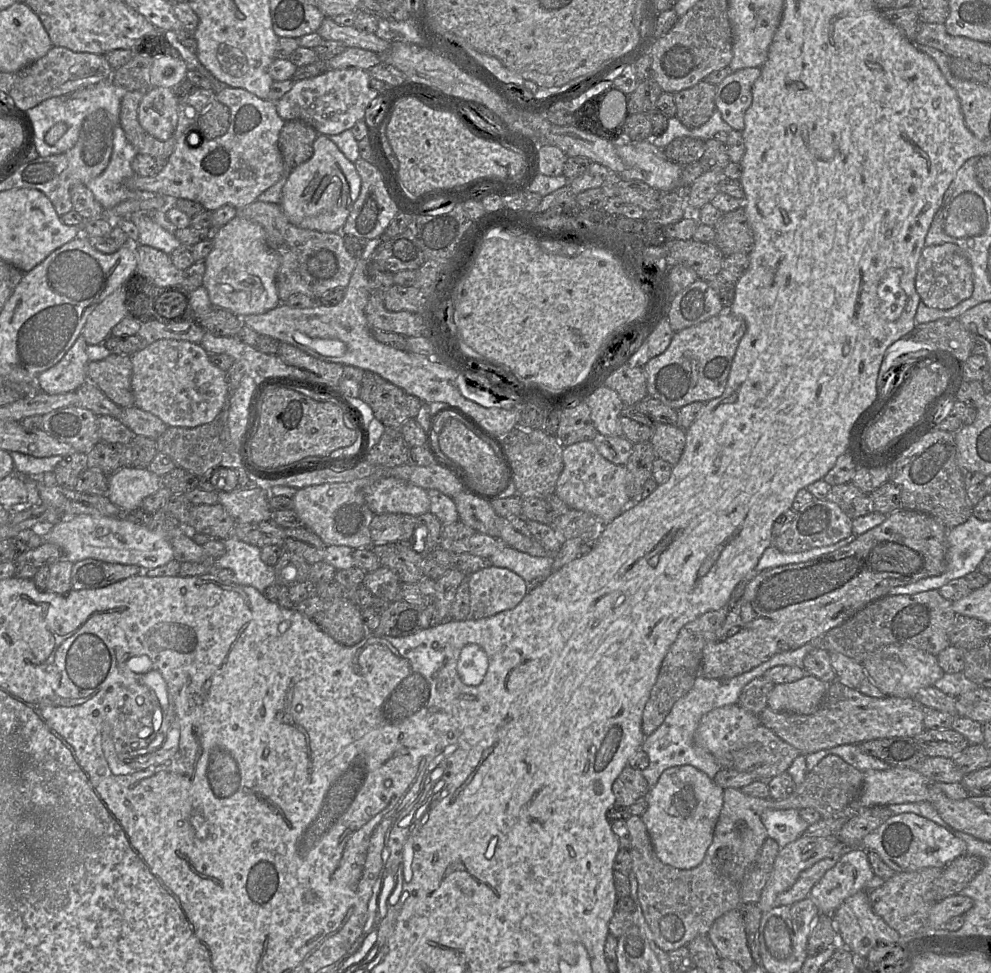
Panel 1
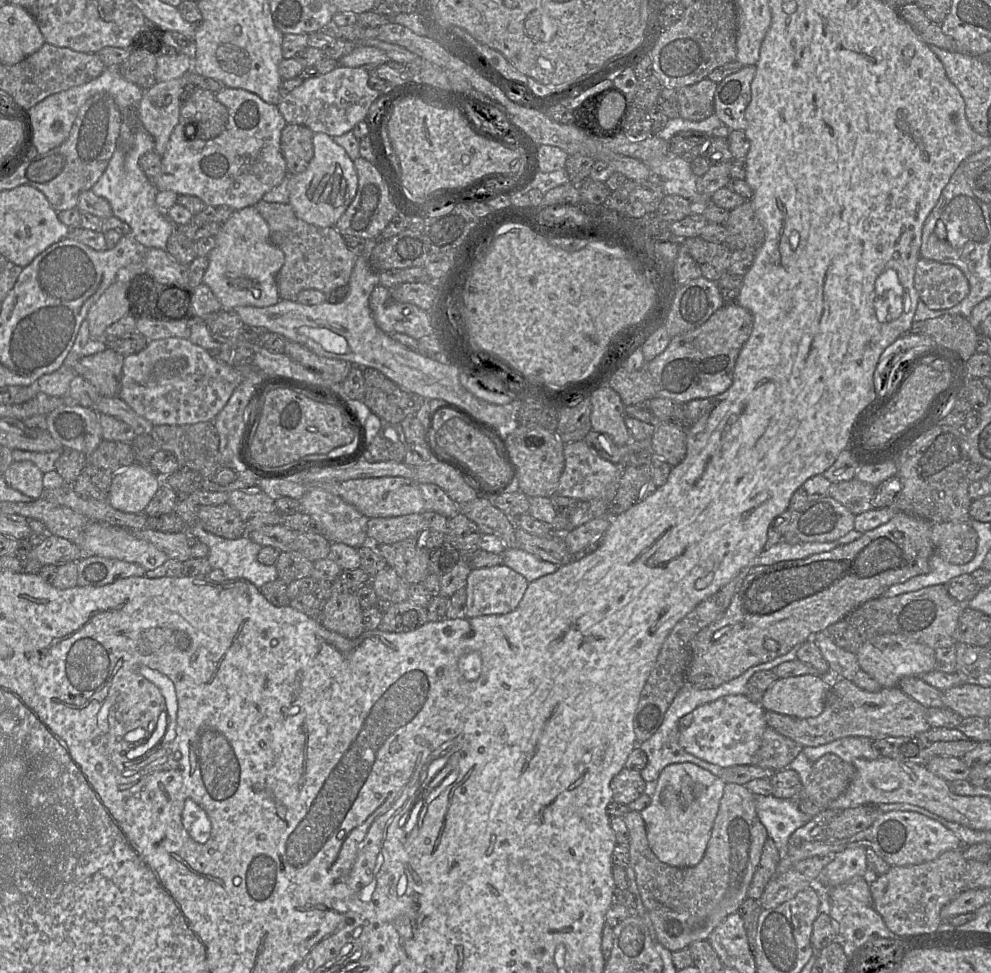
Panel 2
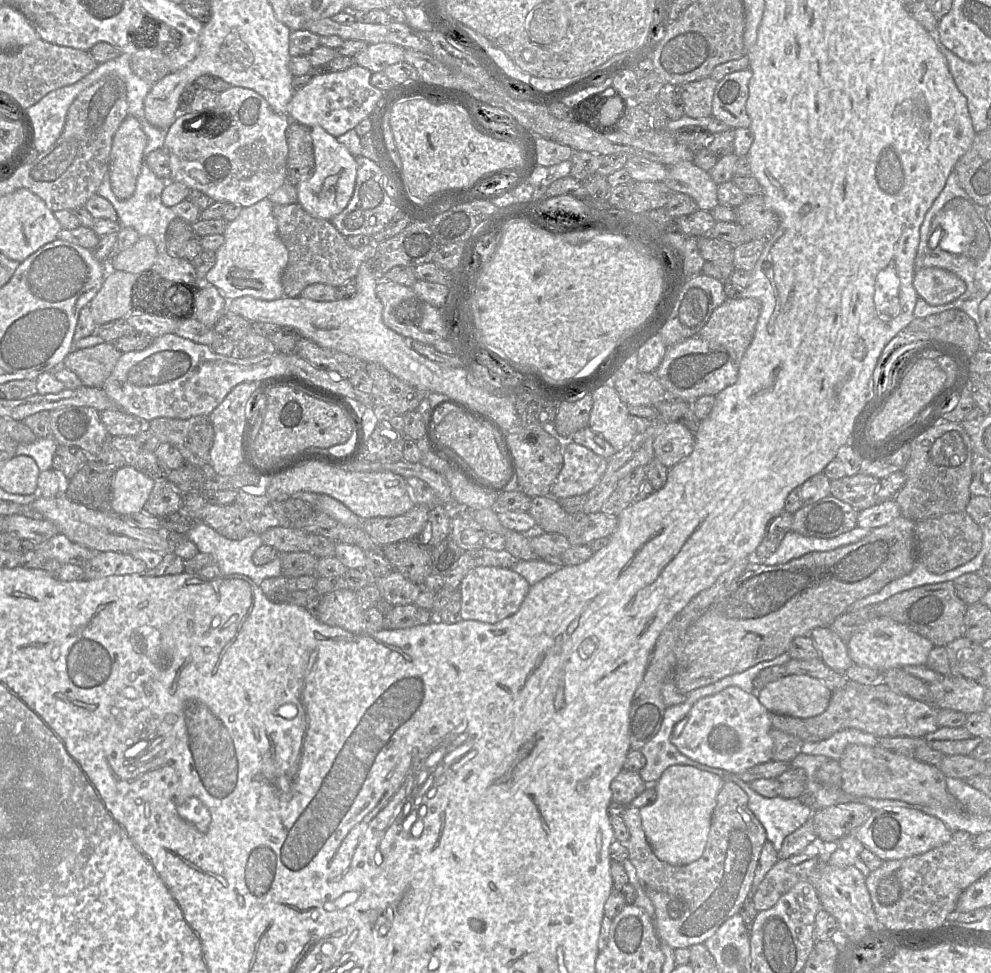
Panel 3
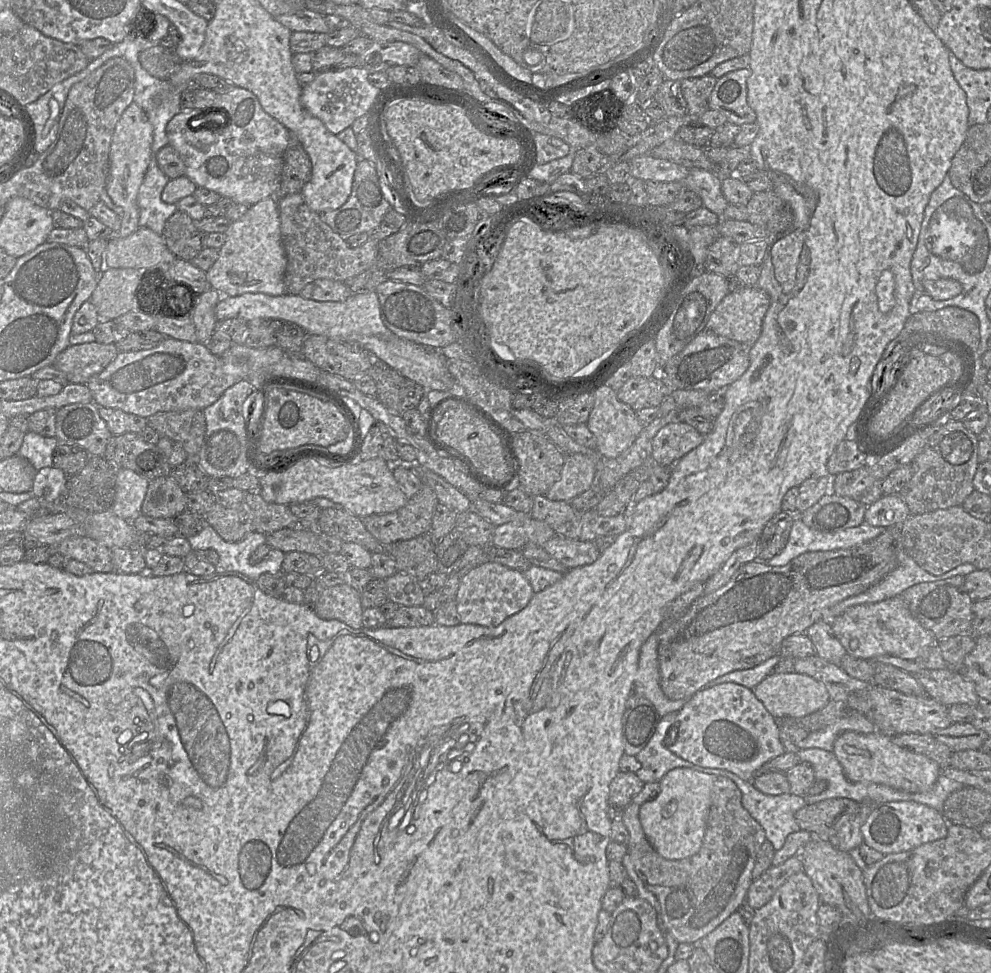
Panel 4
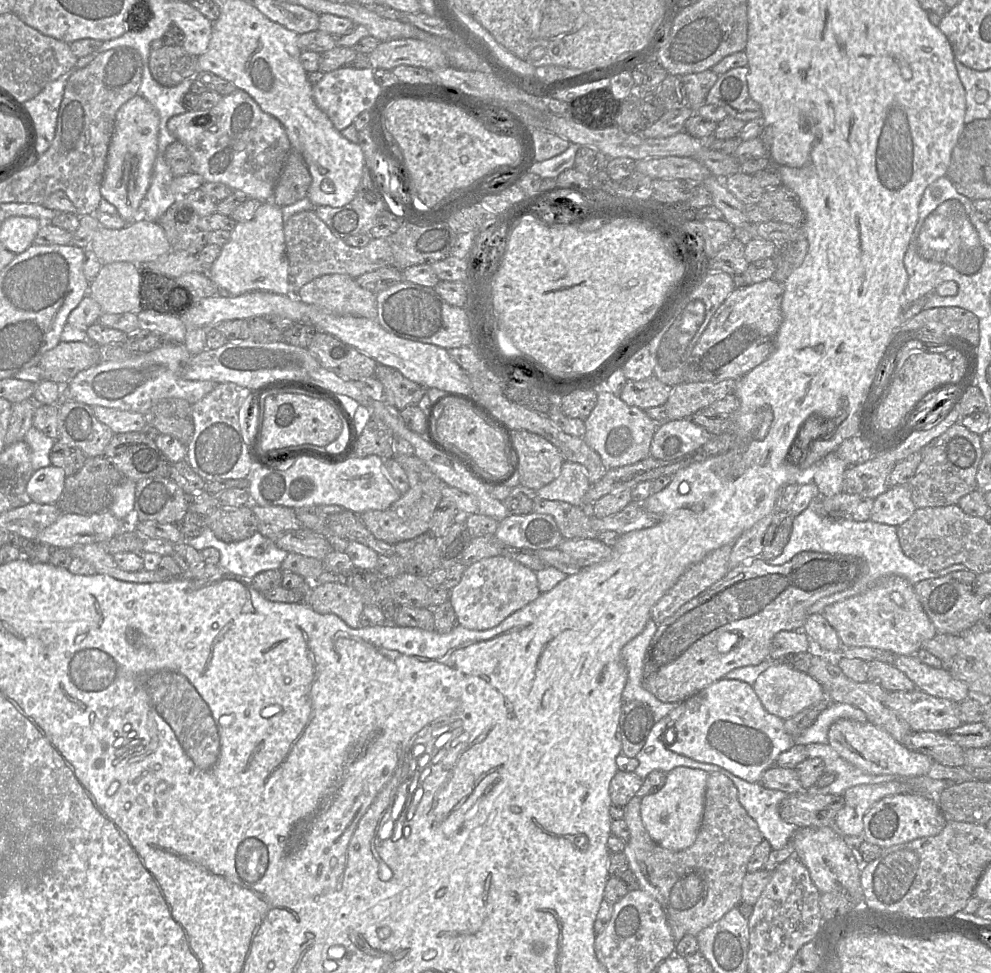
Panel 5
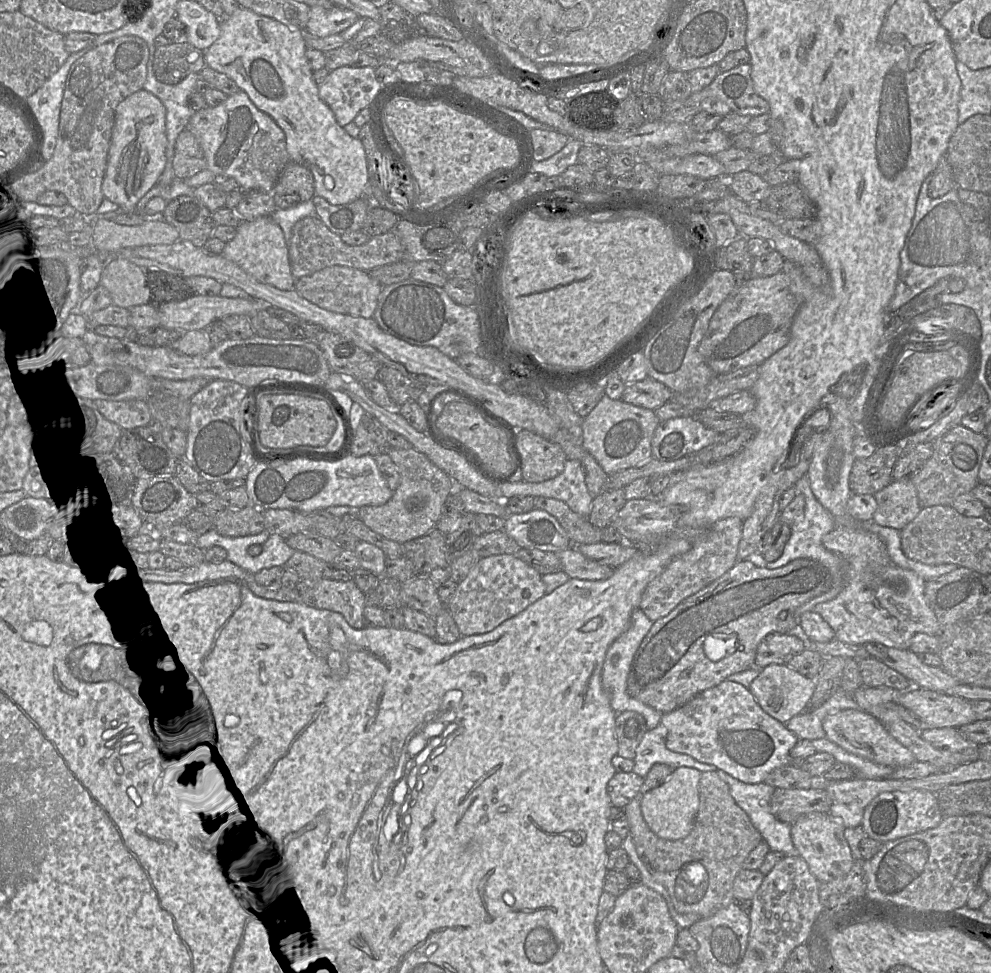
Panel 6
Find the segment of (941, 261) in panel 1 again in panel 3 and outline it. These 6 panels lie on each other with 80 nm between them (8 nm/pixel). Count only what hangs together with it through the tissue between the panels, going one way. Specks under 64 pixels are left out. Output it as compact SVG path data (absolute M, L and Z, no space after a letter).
M937 267L916 270L913 285L918 297L932 306L957 300L967 288L966 283L956 274Z

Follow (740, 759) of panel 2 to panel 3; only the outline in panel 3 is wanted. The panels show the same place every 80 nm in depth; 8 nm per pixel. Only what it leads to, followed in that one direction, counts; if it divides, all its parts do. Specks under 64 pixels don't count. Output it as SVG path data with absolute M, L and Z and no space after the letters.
M730 686L721 692L699 699L687 715L686 724L680 735L671 737L672 744L684 756L733 774L741 774L747 769L772 760L774 742L770 736L772 729L770 712L759 702L756 694L746 693L736 686Z

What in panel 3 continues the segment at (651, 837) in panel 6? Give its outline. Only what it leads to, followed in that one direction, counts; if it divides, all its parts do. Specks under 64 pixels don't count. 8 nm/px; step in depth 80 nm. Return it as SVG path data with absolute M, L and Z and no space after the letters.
M730 780L724 782L717 795L704 852L698 860L687 865L673 866L658 859L646 840L639 808L626 806L621 817L630 833L625 844L628 859L636 869L639 883L655 909L657 938L663 939L673 949L703 944L726 920L738 913L744 901L751 897L755 871L767 835L760 821L748 808L747 794L736 783Z

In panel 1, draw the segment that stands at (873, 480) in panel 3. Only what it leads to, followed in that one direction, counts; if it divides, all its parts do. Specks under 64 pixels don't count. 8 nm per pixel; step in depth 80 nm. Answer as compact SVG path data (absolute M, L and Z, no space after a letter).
M852 482L832 486L826 499L836 503L852 520L872 512L870 495Z

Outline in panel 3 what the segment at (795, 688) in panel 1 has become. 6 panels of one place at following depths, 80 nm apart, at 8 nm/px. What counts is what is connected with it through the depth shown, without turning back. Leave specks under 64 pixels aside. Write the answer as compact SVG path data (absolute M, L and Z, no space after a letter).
M787 675L756 692L759 702L771 713L810 718L823 713L832 691L807 675Z

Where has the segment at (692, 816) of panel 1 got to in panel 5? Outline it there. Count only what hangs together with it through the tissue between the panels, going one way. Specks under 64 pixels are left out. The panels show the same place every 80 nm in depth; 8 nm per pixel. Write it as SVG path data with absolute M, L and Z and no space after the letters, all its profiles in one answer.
M676 767L666 774L665 784L660 790L641 798L642 823L650 837L658 845L677 852L690 847L695 842L703 817L707 776L708 772L704 770Z

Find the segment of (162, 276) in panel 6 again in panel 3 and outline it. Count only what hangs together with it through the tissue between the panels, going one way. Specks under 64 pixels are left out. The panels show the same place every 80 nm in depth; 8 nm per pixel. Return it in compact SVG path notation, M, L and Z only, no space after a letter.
M149 270L139 274L133 289L147 305L144 313L174 320L194 318L197 286L169 281Z

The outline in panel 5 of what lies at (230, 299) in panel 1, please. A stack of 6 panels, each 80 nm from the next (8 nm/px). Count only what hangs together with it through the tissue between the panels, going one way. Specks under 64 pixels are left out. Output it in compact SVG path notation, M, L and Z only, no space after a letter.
M271 200L263 202L250 221L237 222L231 231L230 240L222 246L220 255L208 268L208 276L219 287L226 289L231 296L239 296L249 291L269 291L276 294L290 294L286 245L283 231L283 217L281 207Z

